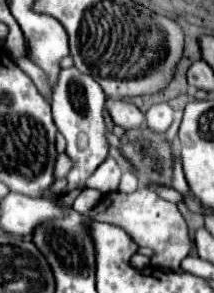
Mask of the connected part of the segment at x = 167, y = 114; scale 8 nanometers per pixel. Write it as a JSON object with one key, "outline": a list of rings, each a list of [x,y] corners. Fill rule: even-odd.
{"outline":[[[155,104],[147,110],[145,118],[147,118],[149,130],[153,130],[157,134],[165,134],[173,122],[173,110],[169,104]]]}

